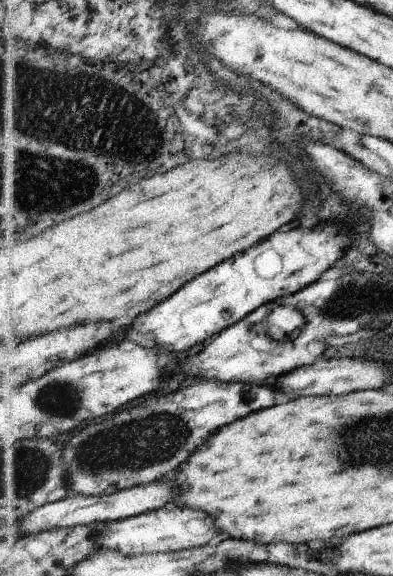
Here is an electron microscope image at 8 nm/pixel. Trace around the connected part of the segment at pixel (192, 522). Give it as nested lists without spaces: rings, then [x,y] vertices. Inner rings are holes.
[[[169,505],[130,519],[114,520],[106,527],[106,531],[102,535],[102,543],[104,543],[105,550],[118,551],[126,556],[140,556],[194,550],[221,538],[218,537],[214,519],[208,513],[196,511],[196,509],[190,509],[190,507]]]

